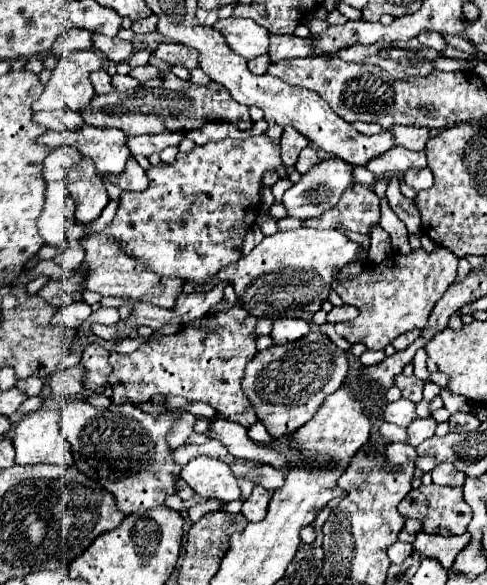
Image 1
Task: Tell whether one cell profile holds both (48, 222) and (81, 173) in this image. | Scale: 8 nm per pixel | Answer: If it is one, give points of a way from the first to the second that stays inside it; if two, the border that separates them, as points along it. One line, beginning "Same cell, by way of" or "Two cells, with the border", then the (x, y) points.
Two cells, with the border (65, 181), (65, 183), (68, 185), (72, 198), (76, 201), (77, 204), (77, 208), (75, 211), (76, 223)

